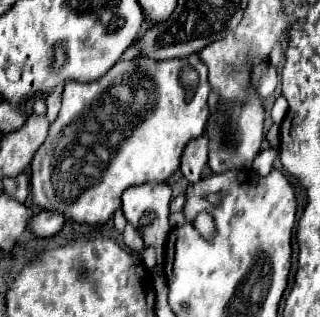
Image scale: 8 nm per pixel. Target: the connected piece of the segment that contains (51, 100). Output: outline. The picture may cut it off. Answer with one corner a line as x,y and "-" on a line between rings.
61,90
49,92
45,98
45,104
47,104
47,120
53,122
59,114
59,108
61,108

